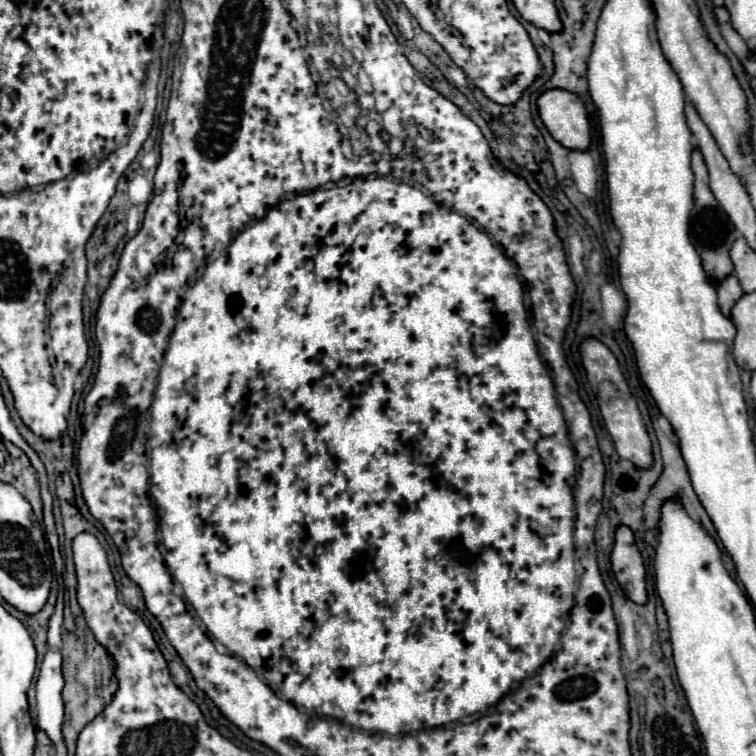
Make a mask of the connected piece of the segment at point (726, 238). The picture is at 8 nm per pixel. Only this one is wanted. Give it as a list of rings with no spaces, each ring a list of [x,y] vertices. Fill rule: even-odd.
[[[699,149],[693,151],[693,161],[691,161],[691,169],[695,173],[695,207],[691,211],[691,243],[697,249],[703,269],[707,273],[707,277],[717,277],[711,279],[713,283],[723,281],[729,273],[733,273],[733,263],[729,259],[729,249],[733,247],[735,241],[735,227],[729,221],[727,213],[719,207],[717,199],[713,197],[711,189],[709,189],[709,175],[707,175],[707,167],[703,161],[703,155],[699,153]]]

